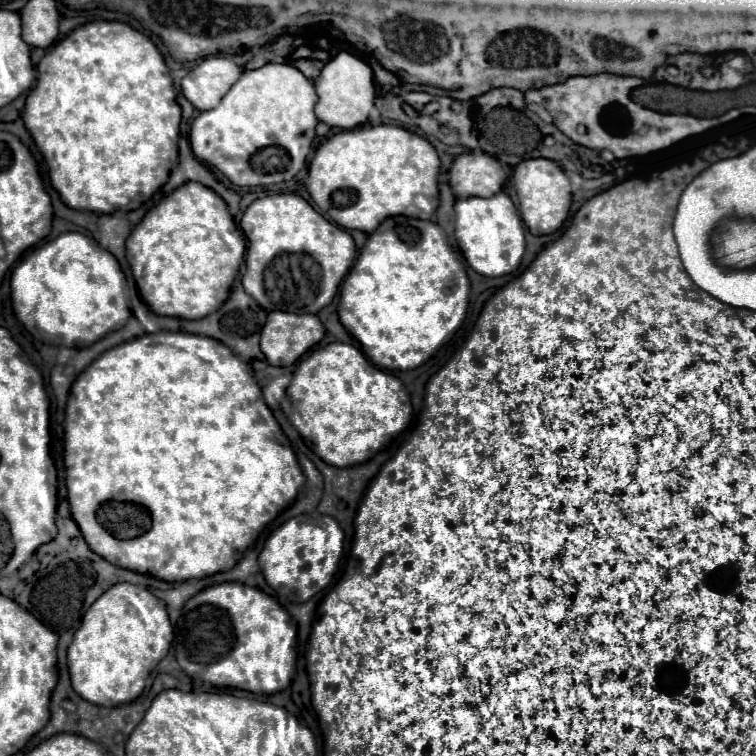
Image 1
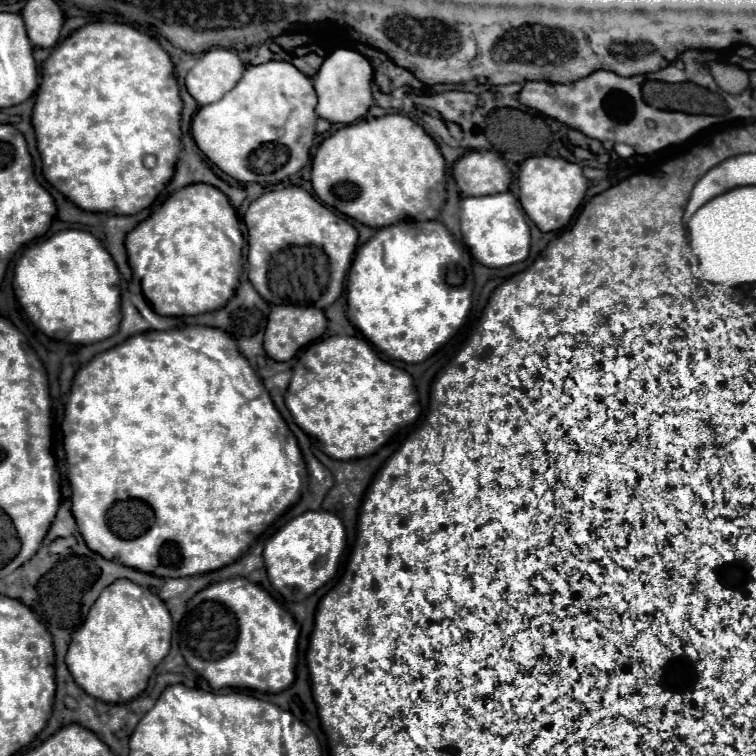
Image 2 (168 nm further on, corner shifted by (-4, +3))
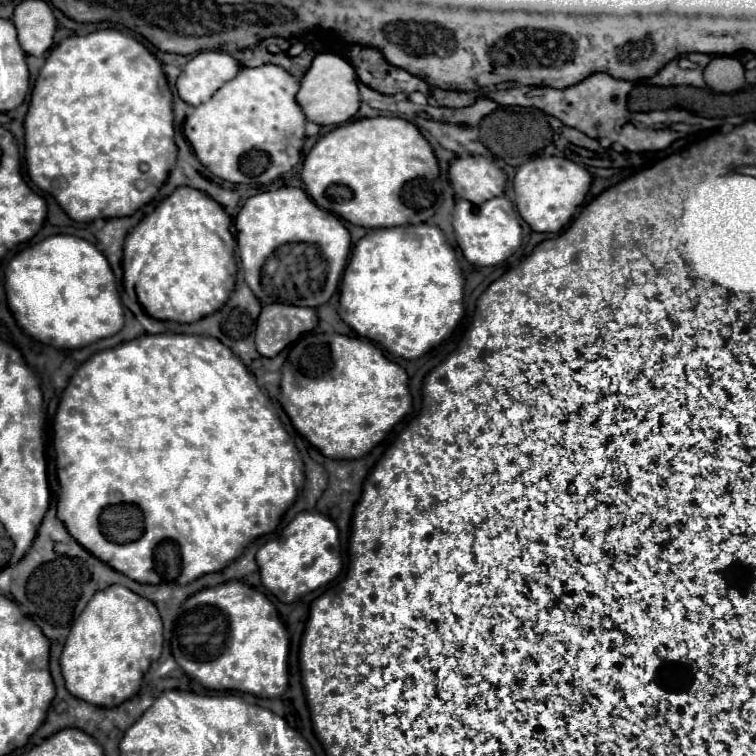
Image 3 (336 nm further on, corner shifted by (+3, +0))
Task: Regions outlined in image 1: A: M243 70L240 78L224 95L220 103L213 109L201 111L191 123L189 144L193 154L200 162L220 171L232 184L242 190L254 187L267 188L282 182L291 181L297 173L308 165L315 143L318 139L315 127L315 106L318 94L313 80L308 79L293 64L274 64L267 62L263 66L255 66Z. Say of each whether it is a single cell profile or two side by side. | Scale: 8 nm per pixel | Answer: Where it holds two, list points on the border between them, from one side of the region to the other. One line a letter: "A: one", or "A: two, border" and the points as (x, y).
A: one

